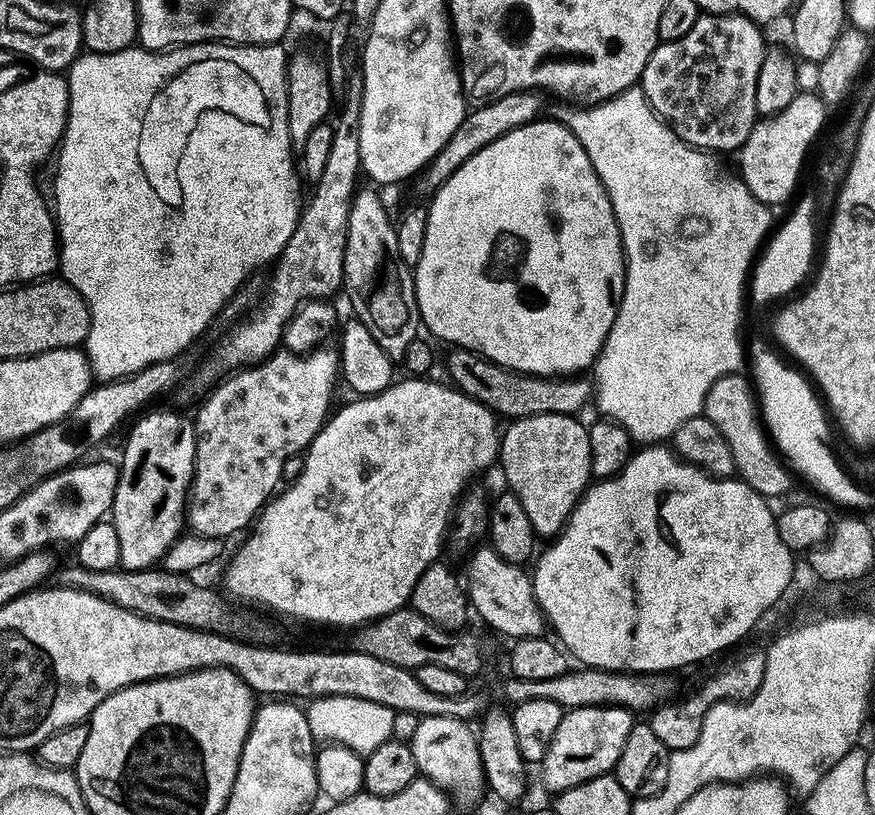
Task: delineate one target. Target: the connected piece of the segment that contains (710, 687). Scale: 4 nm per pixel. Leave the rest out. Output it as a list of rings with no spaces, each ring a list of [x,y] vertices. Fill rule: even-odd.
[[[763,651],[748,652],[745,656],[740,656],[732,664],[732,669],[725,676],[720,676],[717,680],[712,680],[705,686],[704,692],[696,692],[693,696],[688,696],[685,700],[673,698],[657,707],[651,713],[650,723],[654,734],[662,746],[666,746],[669,752],[686,750],[698,742],[702,722],[706,714],[711,710],[714,701],[743,702],[751,698],[762,686],[762,678],[766,674],[767,655]],[[713,696],[713,697],[712,697]]]

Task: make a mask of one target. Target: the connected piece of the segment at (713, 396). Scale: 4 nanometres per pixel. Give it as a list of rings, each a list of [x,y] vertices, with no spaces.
[[[735,375],[723,376],[717,384],[710,386],[703,415],[709,416],[716,423],[718,430],[732,447],[739,479],[765,498],[784,496],[792,488],[793,473],[786,467],[775,447],[770,446],[769,437],[758,423],[757,397],[750,391],[747,383],[736,384],[736,379]]]

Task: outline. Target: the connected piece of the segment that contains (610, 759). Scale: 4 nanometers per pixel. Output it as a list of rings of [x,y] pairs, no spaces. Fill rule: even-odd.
[[[609,704],[567,709],[543,760],[539,761],[541,782],[552,794],[559,794],[587,780],[609,775],[622,754],[622,746],[626,746],[633,723],[633,713],[628,709]]]

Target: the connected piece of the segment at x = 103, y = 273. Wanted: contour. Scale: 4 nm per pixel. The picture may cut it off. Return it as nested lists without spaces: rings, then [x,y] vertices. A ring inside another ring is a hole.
[[[205,42],[202,44],[186,44],[179,48],[169,48],[163,52],[149,52],[148,49],[133,46],[121,52],[89,52],[85,51],[78,59],[66,69],[66,79],[68,82],[68,121],[64,126],[64,137],[58,145],[55,153],[56,173],[52,176],[52,196],[50,192],[50,204],[54,209],[54,223],[58,237],[58,272],[63,279],[67,280],[78,294],[88,303],[88,309],[92,315],[92,325],[88,331],[86,341],[86,355],[88,362],[92,366],[92,375],[97,381],[109,382],[112,380],[122,380],[133,376],[136,372],[141,372],[151,364],[169,360],[175,356],[187,353],[188,347],[203,334],[208,328],[208,323],[215,316],[219,317],[223,313],[225,304],[236,295],[237,291],[244,287],[246,281],[253,275],[255,268],[260,268],[263,264],[271,265],[279,257],[280,252],[286,246],[290,234],[296,229],[296,221],[302,211],[301,205],[296,205],[296,199],[300,196],[300,184],[298,179],[298,164],[292,160],[294,145],[288,133],[288,114],[286,104],[276,95],[283,93],[286,88],[286,59],[284,52],[280,49],[279,43],[275,44],[229,44],[227,42]]]

